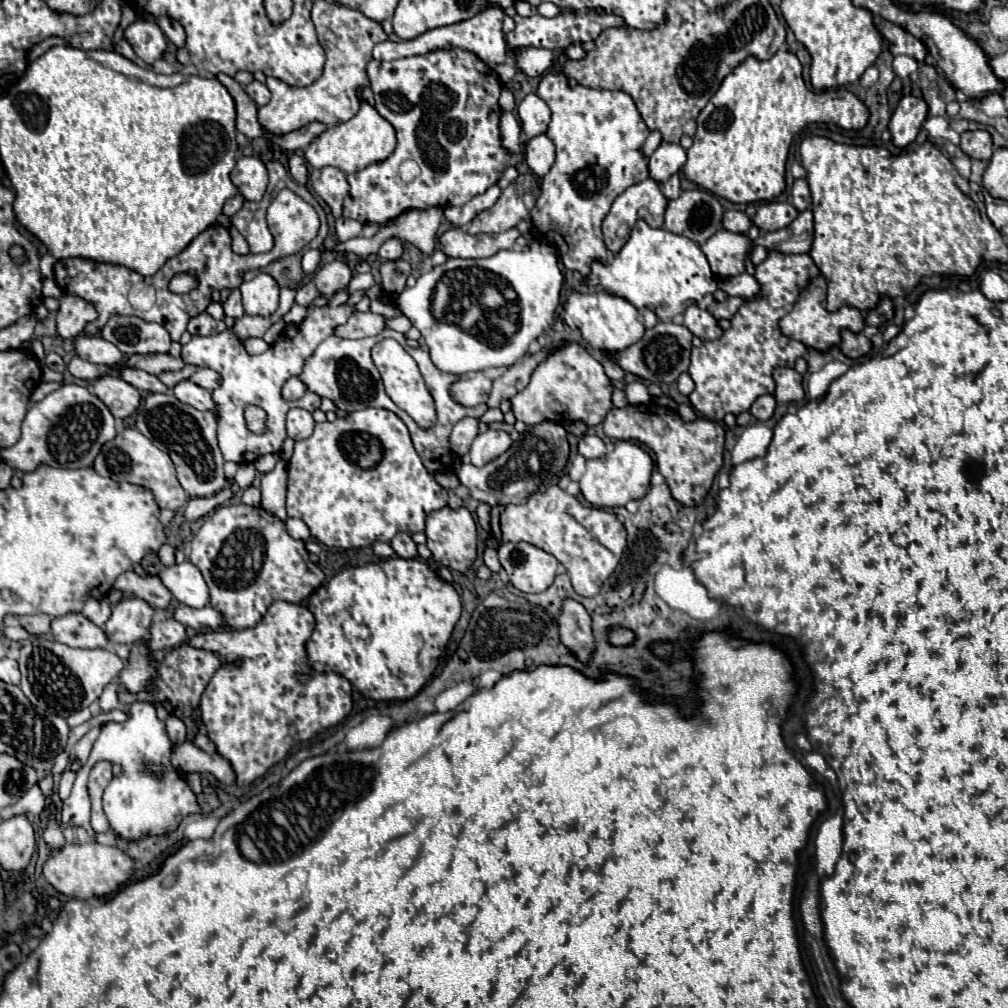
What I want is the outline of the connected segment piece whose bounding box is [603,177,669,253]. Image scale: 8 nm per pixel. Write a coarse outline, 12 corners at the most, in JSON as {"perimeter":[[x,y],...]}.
{"perimeter":[[651,177],[623,191],[603,221],[607,249],[629,239],[619,235],[639,217],[663,227],[667,203]]}

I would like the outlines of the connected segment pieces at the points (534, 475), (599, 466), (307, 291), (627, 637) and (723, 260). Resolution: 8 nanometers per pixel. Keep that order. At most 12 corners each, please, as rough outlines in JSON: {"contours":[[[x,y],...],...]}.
{"contours":[[[563,425],[527,429],[485,467],[453,463],[491,507],[523,503],[569,457]],[[631,441],[587,461],[581,493],[623,507],[649,489],[653,461]],[[313,281],[299,285],[295,301],[311,305],[317,297]],[[615,629],[609,633],[613,645],[629,645],[633,633],[627,629]],[[721,229],[701,245],[715,277],[745,273],[753,241]]]}

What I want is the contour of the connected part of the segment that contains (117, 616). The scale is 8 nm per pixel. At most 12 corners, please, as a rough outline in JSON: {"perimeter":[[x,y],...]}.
{"perimeter":[[123,597],[103,629],[111,643],[149,633],[155,611],[145,599]]}

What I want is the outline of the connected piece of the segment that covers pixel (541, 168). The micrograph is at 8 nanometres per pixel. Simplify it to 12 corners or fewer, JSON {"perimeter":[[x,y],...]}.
{"perimeter":[[545,133],[531,137],[525,159],[543,177],[555,161],[555,145]]}

